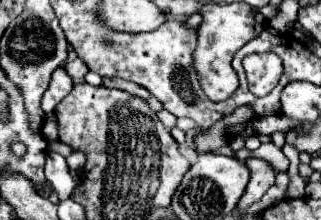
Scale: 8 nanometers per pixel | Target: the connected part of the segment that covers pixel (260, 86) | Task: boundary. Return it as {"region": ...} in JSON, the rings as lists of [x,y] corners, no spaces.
{"region":[[[267,52],[267,54],[251,54],[243,60],[243,68],[247,72],[247,80],[249,80],[249,90],[255,94],[255,96],[265,96],[269,94],[281,74],[283,74],[283,66],[281,66],[281,60]]]}

